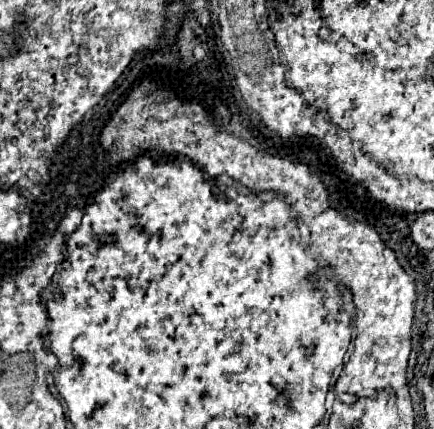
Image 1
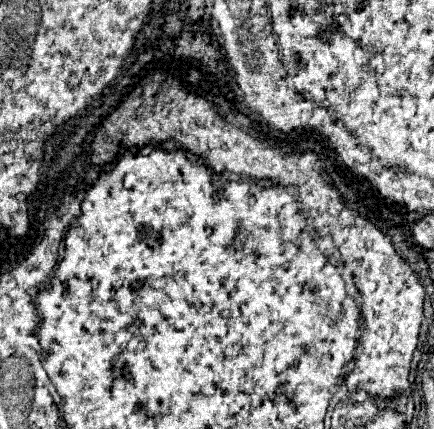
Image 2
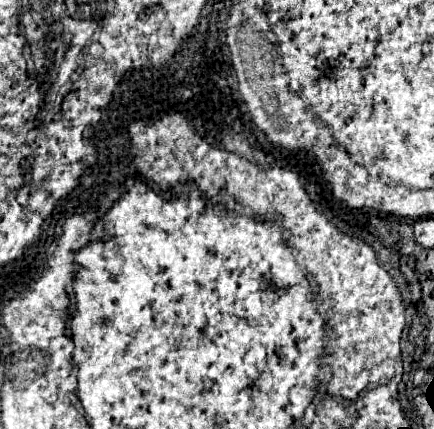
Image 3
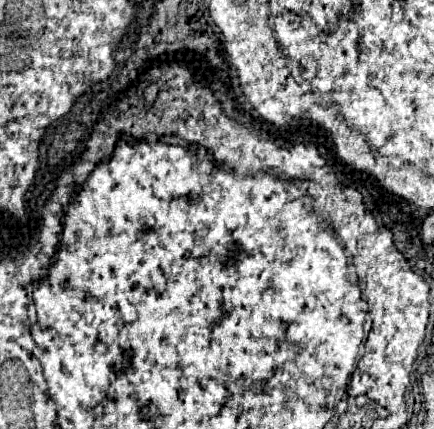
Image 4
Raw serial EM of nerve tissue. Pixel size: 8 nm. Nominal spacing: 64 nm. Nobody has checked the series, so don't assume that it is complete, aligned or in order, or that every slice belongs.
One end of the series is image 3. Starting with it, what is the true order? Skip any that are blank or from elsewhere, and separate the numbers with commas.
3, 1, 2, 4

